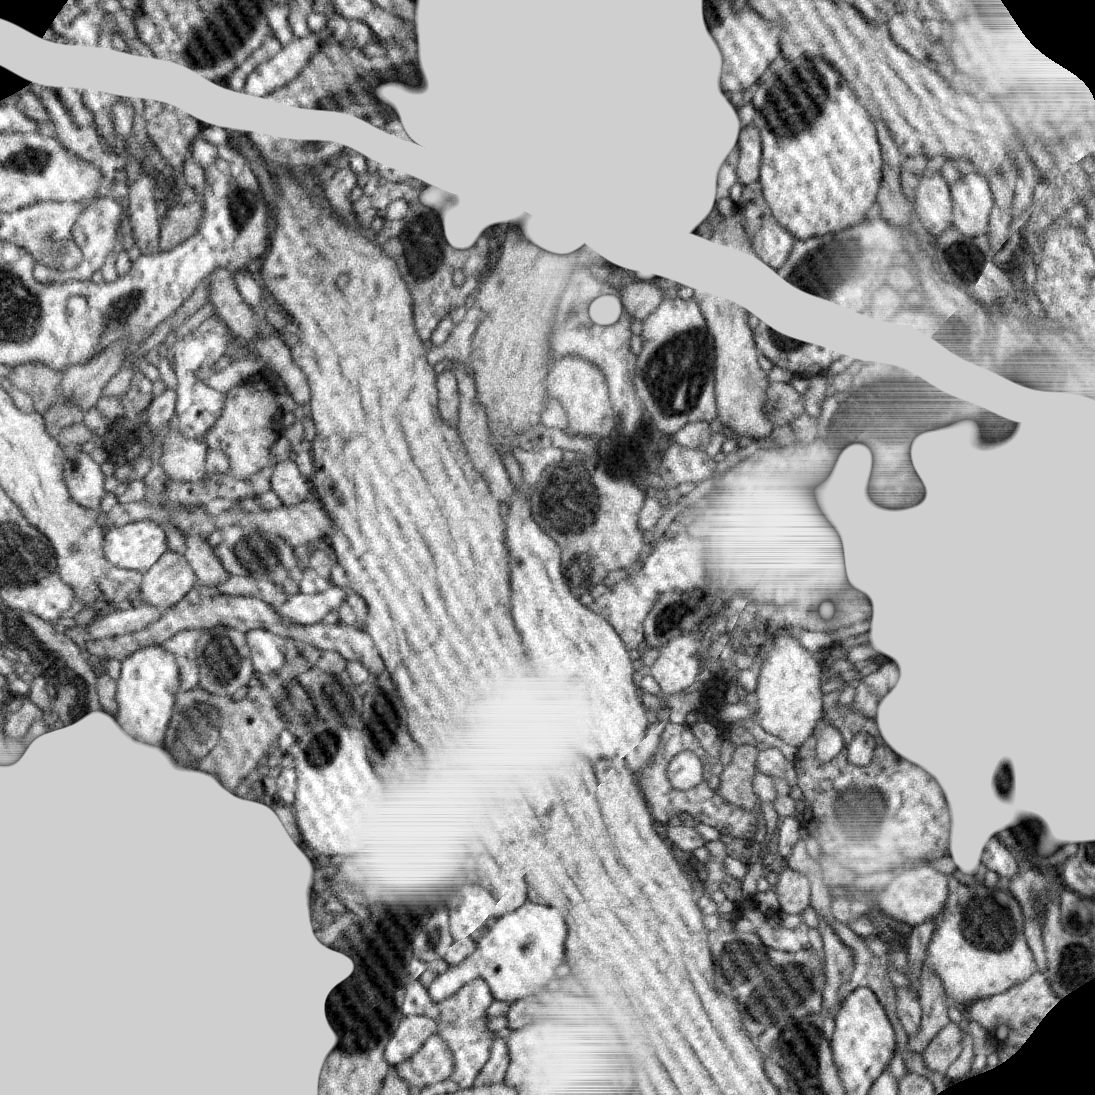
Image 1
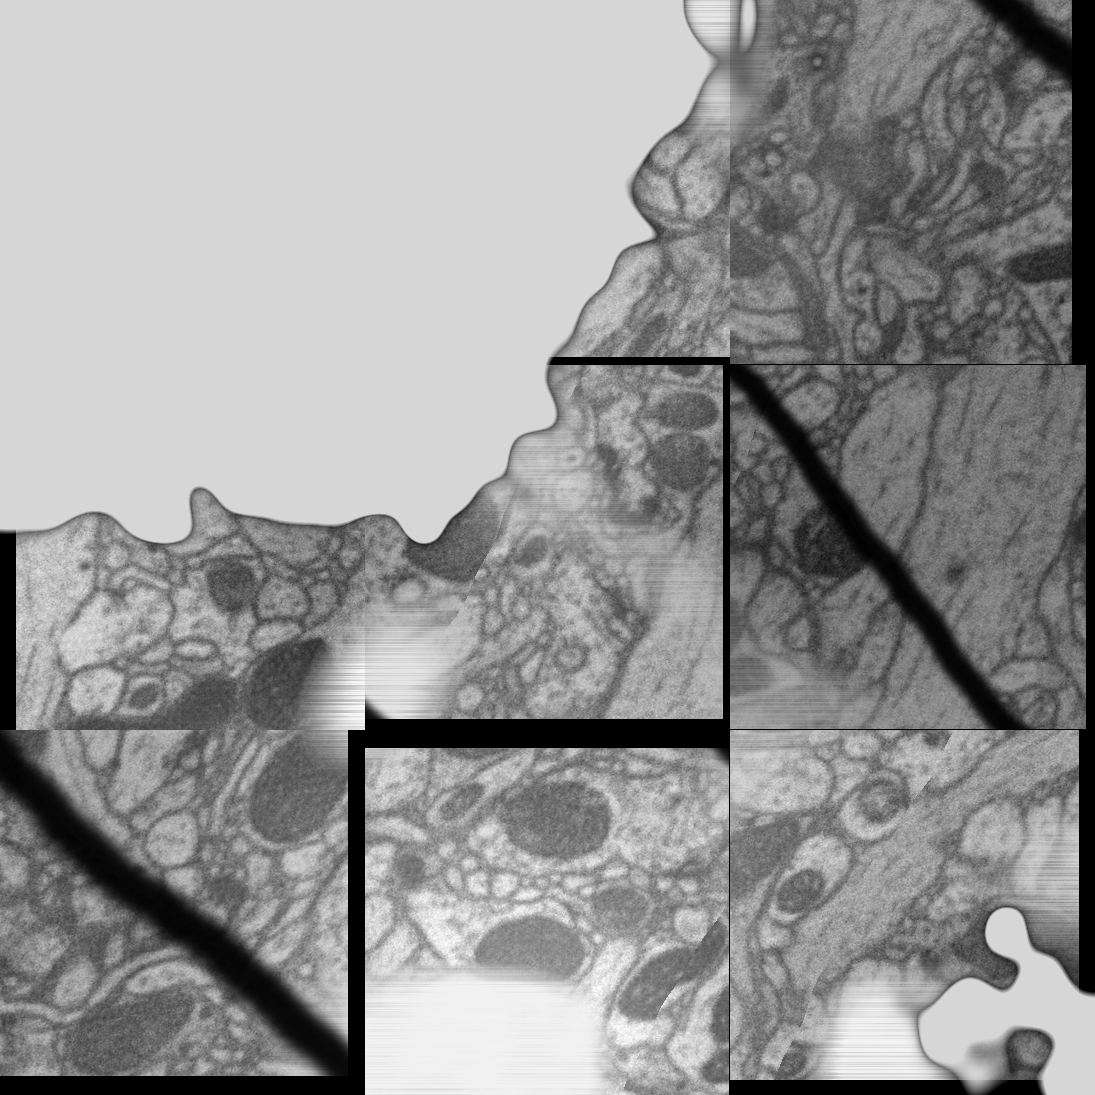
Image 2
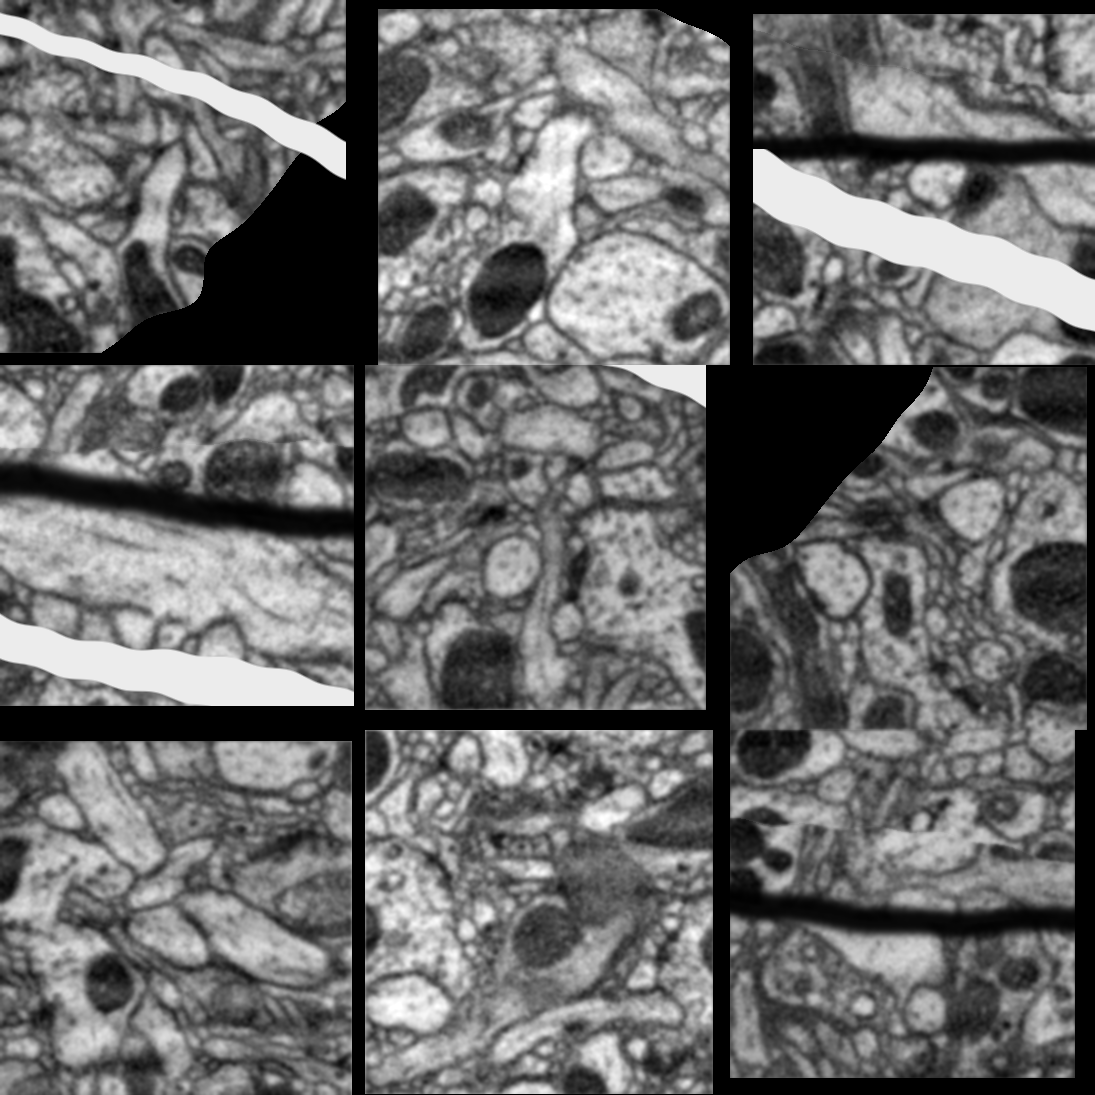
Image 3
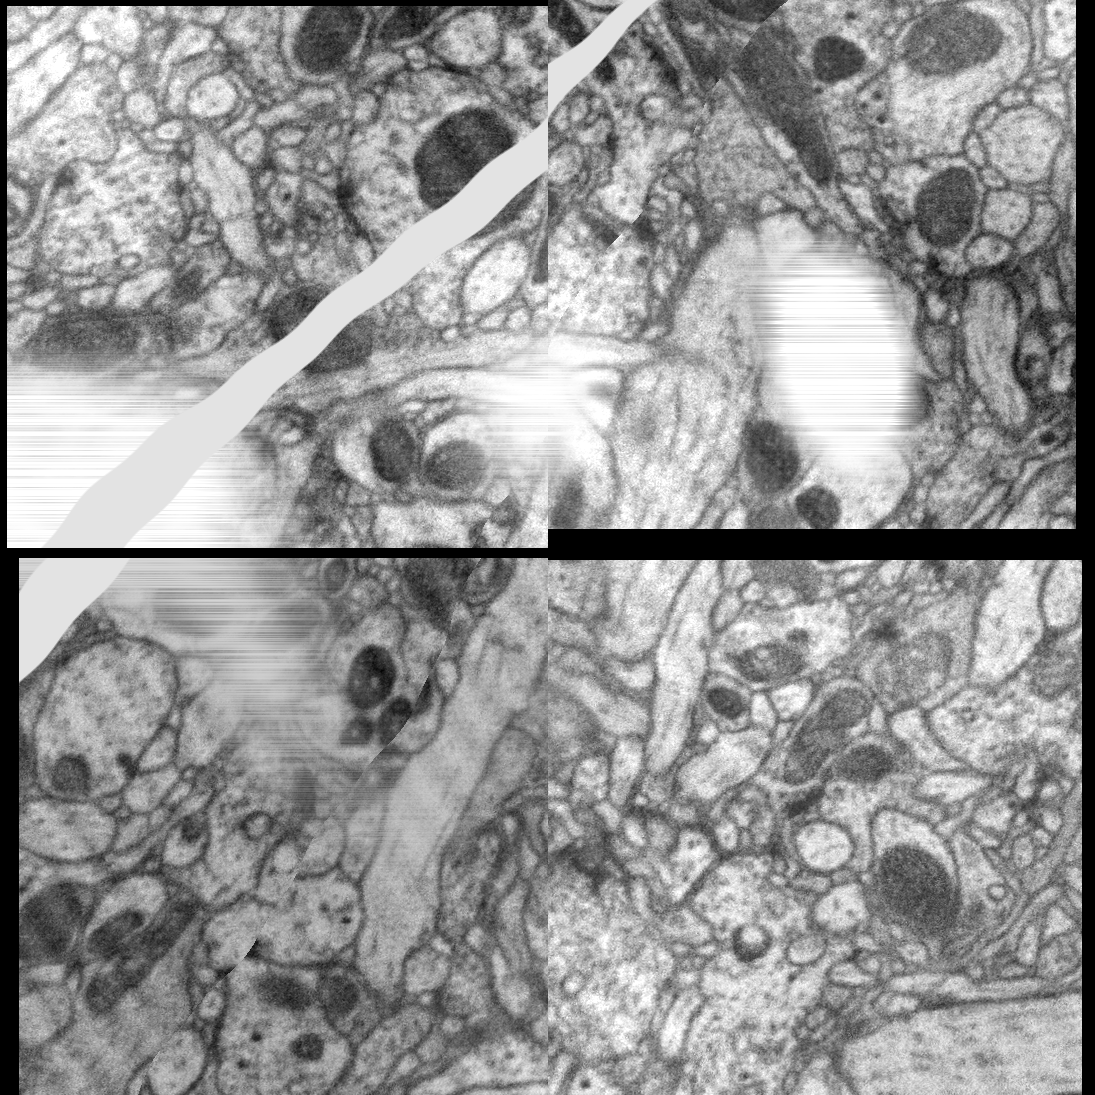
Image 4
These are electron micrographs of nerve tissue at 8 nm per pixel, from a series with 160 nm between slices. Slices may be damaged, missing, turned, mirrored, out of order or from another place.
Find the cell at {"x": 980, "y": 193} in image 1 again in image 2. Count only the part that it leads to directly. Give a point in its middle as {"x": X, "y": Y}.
{"x": 378, "y": 916}

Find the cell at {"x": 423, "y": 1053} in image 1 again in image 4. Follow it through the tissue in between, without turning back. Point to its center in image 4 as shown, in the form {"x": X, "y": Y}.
{"x": 1005, "y": 213}

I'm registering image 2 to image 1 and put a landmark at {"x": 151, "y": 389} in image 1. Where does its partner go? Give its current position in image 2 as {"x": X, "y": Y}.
{"x": 1061, "y": 181}

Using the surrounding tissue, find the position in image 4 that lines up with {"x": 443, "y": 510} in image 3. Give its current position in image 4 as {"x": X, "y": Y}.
{"x": 834, "y": 762}

